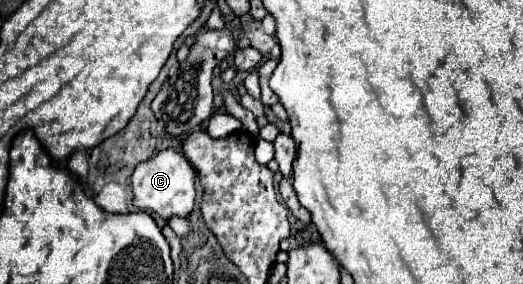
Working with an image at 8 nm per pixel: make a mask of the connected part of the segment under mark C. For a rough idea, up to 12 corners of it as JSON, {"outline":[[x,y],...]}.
{"outline":[[174,148],[136,166],[132,204],[160,218],[194,208],[196,170]]}

